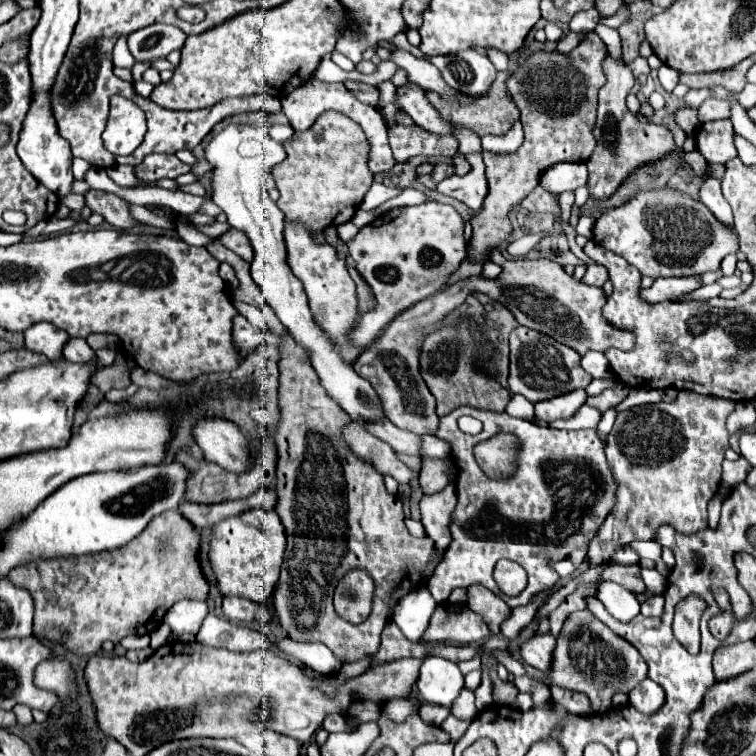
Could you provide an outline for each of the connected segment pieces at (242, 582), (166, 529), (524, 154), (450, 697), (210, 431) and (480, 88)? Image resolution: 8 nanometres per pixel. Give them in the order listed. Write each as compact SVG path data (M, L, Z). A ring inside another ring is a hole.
M252 508L214 524L208 558L220 594L250 598L254 602L270 600L274 586L278 582L284 548L286 548L284 526L274 510L268 512L264 508Z
M166 510L166 514L158 514L158 518L152 518L150 526L146 526L146 530L138 534L138 538L132 538L118 550L104 550L102 554L88 554L86 558L52 558L50 562L30 562L30 566L18 566L18 570L12 570L8 574L8 580L14 582L14 586L30 590L34 598L36 638L58 642L78 656L92 656L106 640L112 640L116 644L124 636L142 636L156 630L166 608L172 602L182 598L206 598L208 584L196 560L198 544L200 536L196 534L194 526L186 522L186 518L182 518L178 510Z
M596 32L586 34L586 38L570 52L582 54L574 58L562 70L562 54L558 52L538 52L532 54L524 64L518 64L514 74L508 78L506 86L520 110L520 120L524 126L524 144L508 156L496 156L484 152L488 194L482 210L472 216L472 238L468 242L468 260L480 262L488 258L494 246L500 246L512 236L510 210L522 202L540 182L540 174L558 162L586 162L596 146L594 122L598 90L606 84L606 74L602 70L604 42Z
M430 656L424 660L418 676L418 692L430 704L452 708L454 700L464 688L464 676L456 662L444 660L440 656Z
M202 416L194 424L192 434L196 444L206 454L206 460L232 472L248 470L248 442L232 420L222 416Z
M464 50L446 56L434 56L430 62L442 72L444 82L472 98L484 98L496 78L496 68L484 52Z

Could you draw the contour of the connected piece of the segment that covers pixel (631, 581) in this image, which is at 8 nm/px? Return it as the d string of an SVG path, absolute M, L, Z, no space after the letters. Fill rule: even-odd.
M630 566L630 568L608 568L602 574L602 580L614 580L618 584L622 584L624 588L628 588L634 594L642 594L646 592L646 584L640 576L640 566Z

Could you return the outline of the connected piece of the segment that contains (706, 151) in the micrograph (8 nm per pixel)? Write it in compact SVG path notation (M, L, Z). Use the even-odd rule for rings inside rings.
M714 120L704 122L696 134L696 148L708 162L734 160L738 150L734 146L734 126L730 120Z

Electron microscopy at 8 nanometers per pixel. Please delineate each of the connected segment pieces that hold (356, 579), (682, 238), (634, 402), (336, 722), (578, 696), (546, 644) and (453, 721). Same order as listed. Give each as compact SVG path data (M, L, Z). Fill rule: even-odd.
M350 570L334 590L334 608L338 616L360 624L372 608L372 578L364 570Z
M658 188L658 190L648 190L640 192L620 208L608 210L602 214L596 224L594 224L594 240L598 240L604 248L620 254L626 258L632 266L640 270L640 274L660 278L660 276L700 276L704 272L718 272L720 262L726 254L736 254L738 252L738 234L732 226L722 224L700 200L694 200L692 196L674 190L674 188ZM670 208L670 216L662 216ZM618 222L630 222L630 230L624 232L622 224Z
M632 388L630 394L628 394L628 396L622 400L622 404L618 406L618 412L620 412L620 410L626 410L626 408L632 408L632 406L640 406L640 404L660 402L664 394L666 394L664 388L654 388L654 390L648 390L648 388Z
M328 714L322 726L324 726L324 730L328 730L328 732L346 732L346 730L350 730L350 728L346 726L346 718L340 716L340 714Z
M552 686L550 692L552 692L554 702L562 704L570 712L574 712L574 714L586 714L586 712L590 712L590 700L582 692L566 690L566 688L560 688L560 686Z
M550 634L532 636L520 646L520 654L524 662L542 670L544 674L550 674L550 662L554 662L554 646L556 646L556 638Z
M452 714L442 722L442 730L446 730L450 736L452 736L452 740L456 740L456 738L460 738L464 732L466 732L466 728L468 728L468 724L471 721L458 720L458 718L454 718Z

